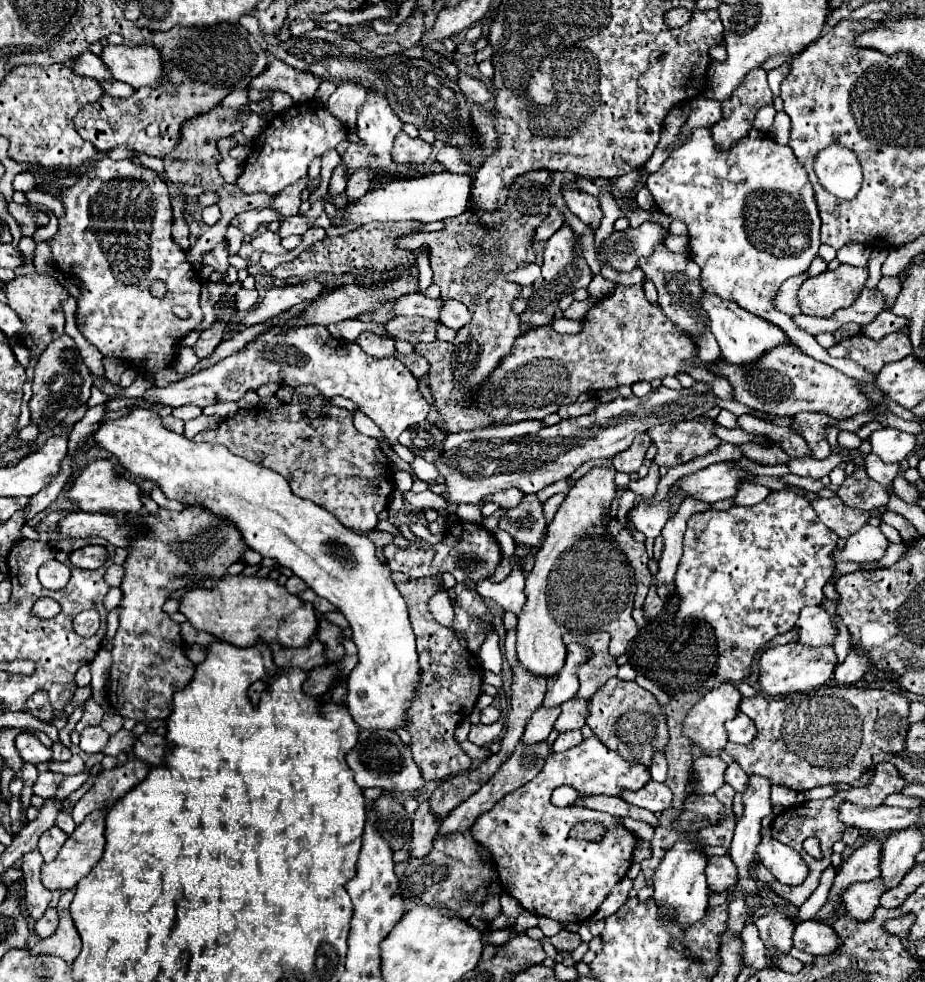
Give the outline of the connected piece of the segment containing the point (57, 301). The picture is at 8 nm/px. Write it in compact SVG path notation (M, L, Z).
M39 273L15 277L13 281L9 281L5 285L5 295L7 295L7 305L17 313L17 317L23 323L23 329L17 333L17 337L31 353L41 355L53 339L63 335L65 317L63 317L63 311L61 311L61 301L67 299L69 293L55 279L43 277Z

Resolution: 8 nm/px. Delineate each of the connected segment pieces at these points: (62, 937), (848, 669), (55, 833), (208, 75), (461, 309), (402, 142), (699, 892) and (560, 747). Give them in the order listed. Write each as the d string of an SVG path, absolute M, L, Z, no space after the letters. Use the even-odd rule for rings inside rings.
M73 891L63 893L57 911L59 911L59 927L49 939L41 939L37 945L31 947L31 955L55 955L71 965L81 949L81 937L75 929L75 923L69 915L69 905L73 901Z
M849 653L847 659L835 667L833 677L839 685L857 685L865 671L867 671L865 657L861 657L859 653Z
M53 825L51 829L47 829L43 835L41 835L41 839L39 839L39 851L41 851L41 855L43 855L43 859L45 861L53 861L55 857L57 857L57 853L59 853L59 849L63 847L63 843L67 841L67 833L65 831L61 831L57 825Z
M219 23L211 27L175 25L167 33L151 31L145 33L145 37L145 43L157 47L161 53L165 71L163 85L157 89L139 87L127 99L103 95L99 101L82 106L74 118L79 135L99 151L129 145L139 153L163 159L179 143L185 121L211 111L231 91L247 89L251 79L261 75L269 63L261 43L239 23Z
M447 299L445 305L443 305L443 313L441 313L439 321L457 331L457 329L461 329L463 325L467 325L471 321L471 313L463 303Z
M399 133L395 137L391 157L397 165L423 165L431 155L431 145L419 137L409 137L407 133Z
M679 839L663 857L659 863L655 875L653 875L653 889L655 889L655 899L665 915L677 913L677 921L683 927L693 925L699 921L707 909L707 881L705 881L705 867L707 867L707 857L703 853L703 845L695 843L691 839Z
M567 731L567 733L559 733L559 737L553 743L553 751L567 751L569 747L575 747L583 741L581 731Z

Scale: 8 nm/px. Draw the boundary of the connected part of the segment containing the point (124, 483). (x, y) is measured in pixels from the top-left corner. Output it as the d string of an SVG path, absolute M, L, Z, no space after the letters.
M91 461L87 463L77 477L73 477L67 497L81 509L97 513L101 509L109 509L115 513L139 513L141 511L141 499L139 499L139 487L129 481L127 477L119 475L113 461Z

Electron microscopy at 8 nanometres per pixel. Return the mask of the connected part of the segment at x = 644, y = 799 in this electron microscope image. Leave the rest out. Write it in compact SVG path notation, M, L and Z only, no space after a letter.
M649 781L643 789L639 789L635 793L623 793L623 799L635 807L647 809L651 813L659 813L671 805L673 793L665 783Z

